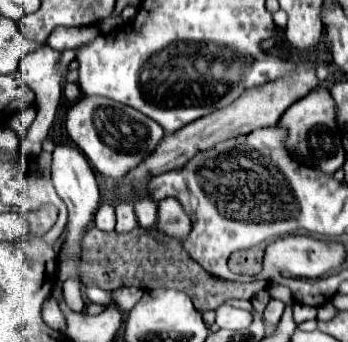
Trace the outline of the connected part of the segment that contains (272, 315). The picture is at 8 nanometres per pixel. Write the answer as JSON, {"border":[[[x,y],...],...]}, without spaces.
{"border":[[[269,300],[265,312],[263,312],[263,318],[269,326],[277,326],[279,320],[281,320],[281,314],[285,310],[285,304],[281,300]]]}

